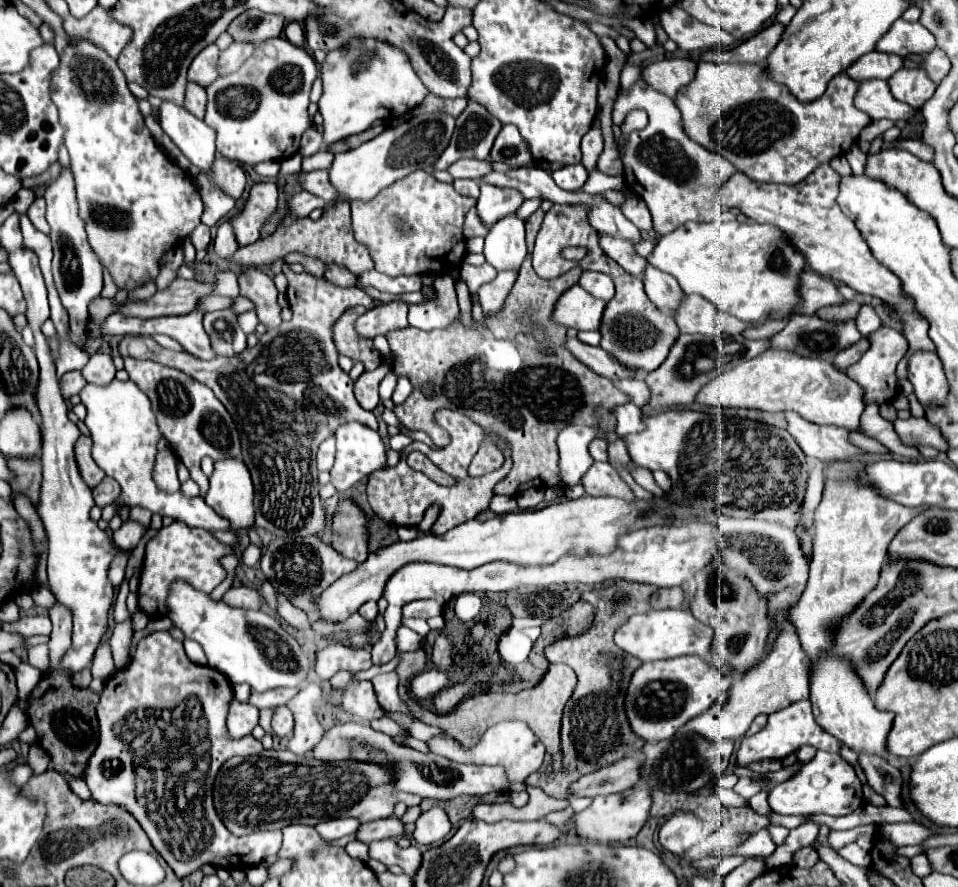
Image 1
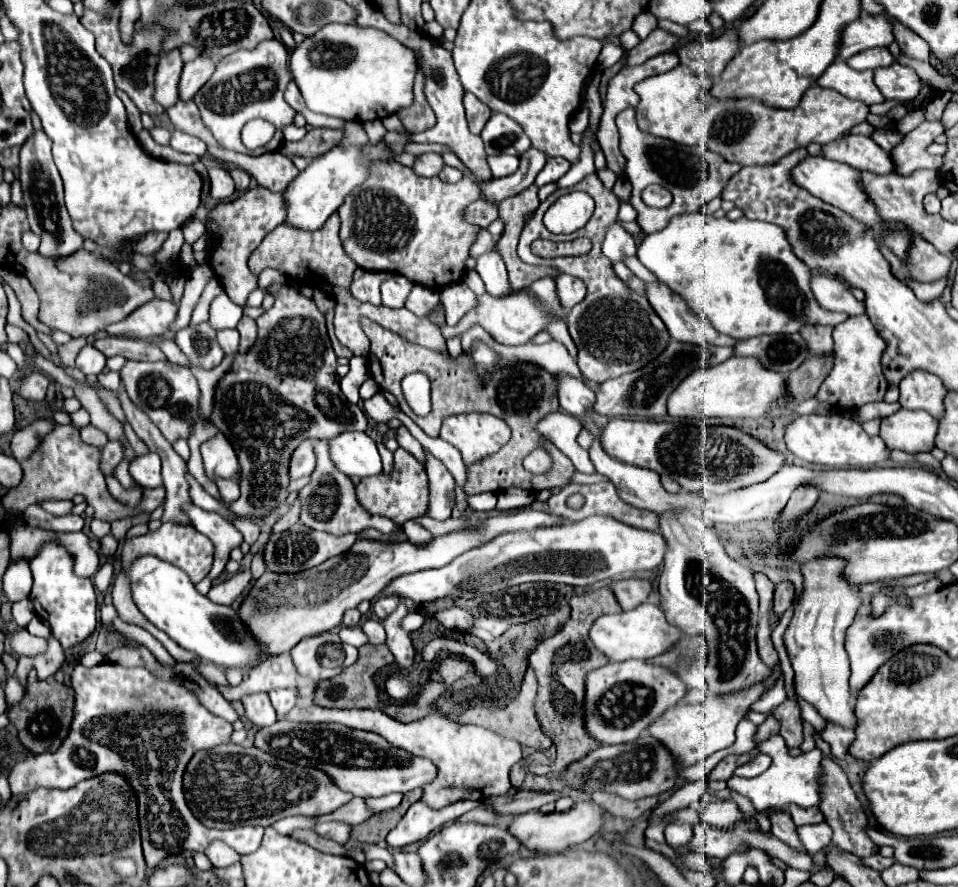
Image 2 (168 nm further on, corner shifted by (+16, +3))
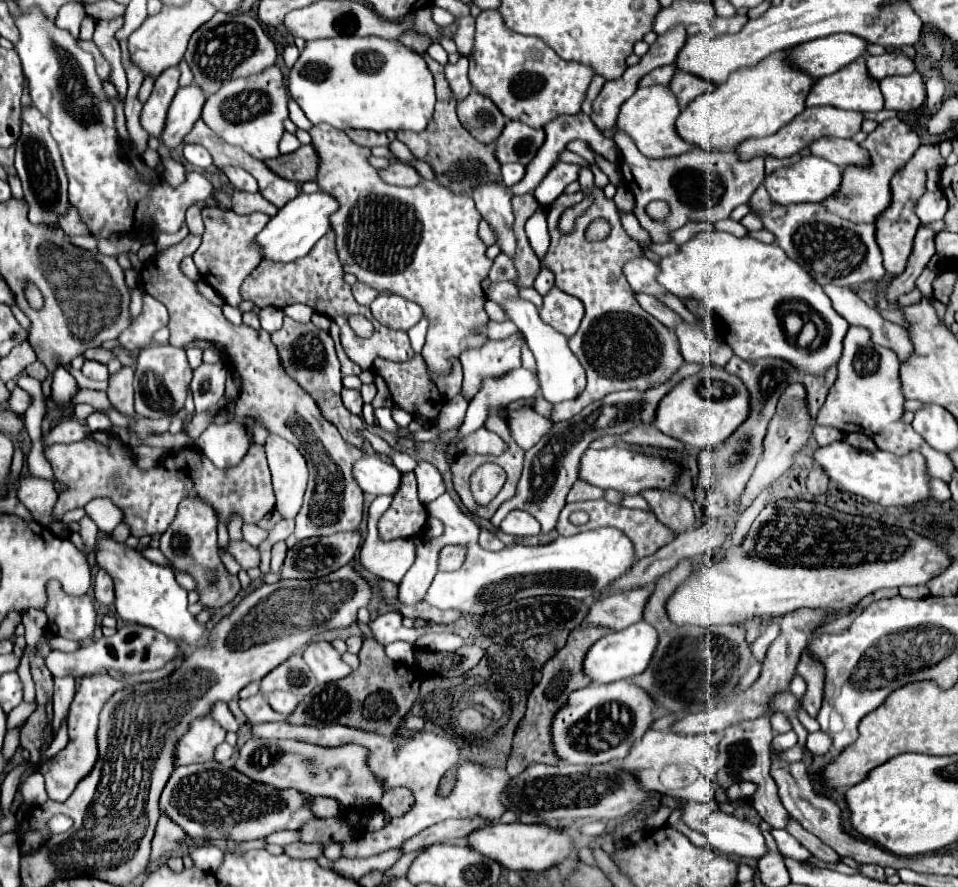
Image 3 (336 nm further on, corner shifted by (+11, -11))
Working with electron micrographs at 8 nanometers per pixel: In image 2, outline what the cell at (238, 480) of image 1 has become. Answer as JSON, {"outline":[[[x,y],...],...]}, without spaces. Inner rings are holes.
{"outline":[[[222,433],[214,435],[206,443],[200,445],[202,459],[204,459],[204,471],[210,481],[216,479],[236,479],[238,473],[238,459],[232,449],[232,445],[224,439]]]}

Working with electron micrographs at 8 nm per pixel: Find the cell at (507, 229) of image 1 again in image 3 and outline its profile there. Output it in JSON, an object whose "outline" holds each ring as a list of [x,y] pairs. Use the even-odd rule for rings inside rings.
{"outline":[[[521,297],[517,301],[503,301],[503,309],[507,317],[517,325],[517,329],[523,331],[527,345],[537,359],[537,371],[539,371],[539,383],[541,383],[543,397],[549,403],[559,403],[559,401],[579,397],[581,391],[585,389],[585,369],[581,367],[577,357],[567,347],[567,337],[557,333],[553,327],[545,325],[537,313],[537,307],[529,301],[523,301]]]}

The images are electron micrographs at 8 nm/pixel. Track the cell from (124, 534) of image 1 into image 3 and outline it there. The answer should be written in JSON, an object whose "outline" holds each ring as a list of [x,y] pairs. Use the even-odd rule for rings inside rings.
{"outline":[[[99,571],[97,577],[95,577],[95,599],[103,605],[103,607],[111,607],[113,601],[115,601],[115,595],[113,595],[113,581],[111,577],[105,573],[105,571]]]}

